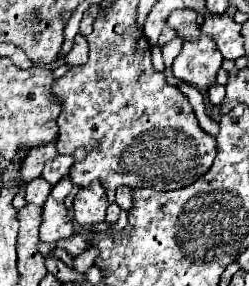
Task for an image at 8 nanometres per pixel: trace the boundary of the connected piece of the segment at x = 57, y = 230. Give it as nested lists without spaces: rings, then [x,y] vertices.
[[[62,179],[56,183],[44,203],[42,225],[40,225],[40,241],[56,243],[60,239],[68,239],[74,235],[72,219],[68,217],[68,209],[64,205],[66,195],[72,191],[70,179]]]

